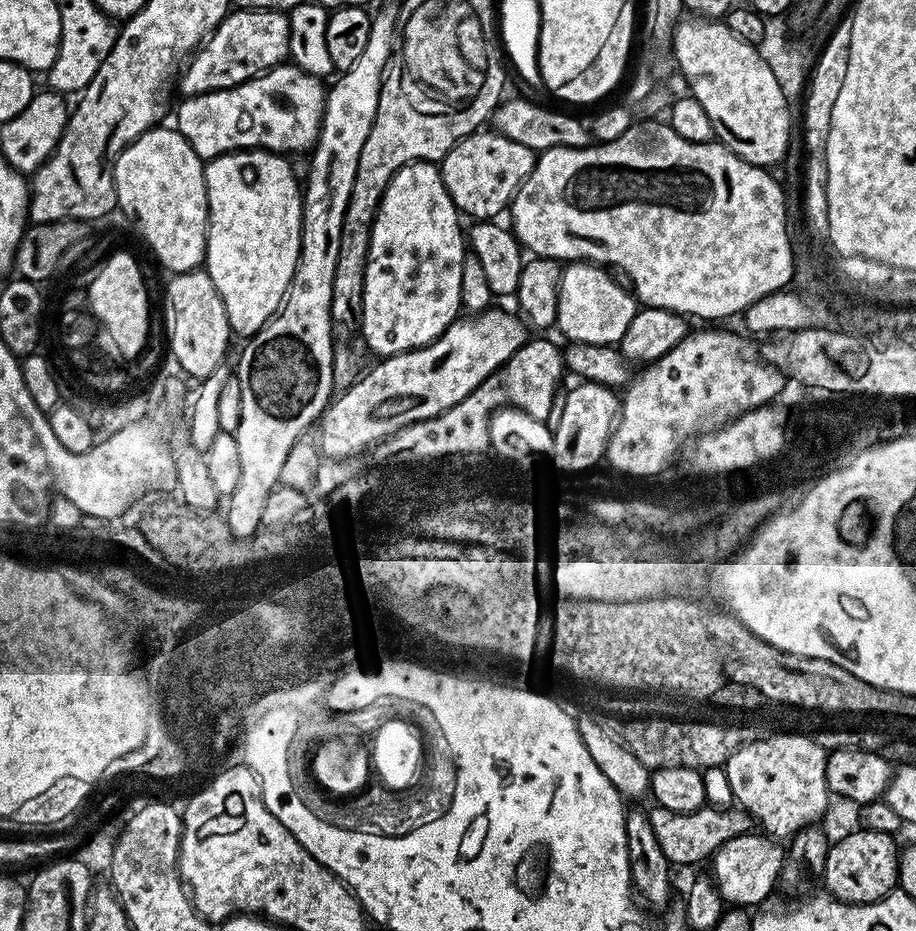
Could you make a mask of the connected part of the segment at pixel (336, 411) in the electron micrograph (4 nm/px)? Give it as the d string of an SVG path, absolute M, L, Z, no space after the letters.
M489 306L484 312L468 314L456 319L434 342L409 352L385 356L376 362L364 377L360 376L352 380L351 384L329 403L318 421L319 451L327 459L329 456L332 460L344 460L347 456L356 456L359 452L366 451L371 444L379 445L398 430L414 422L440 416L446 410L450 410L450 406L458 406L458 402L462 402L466 394L478 390L478 386L482 386L486 378L499 372L501 366L530 338L527 323L515 311L507 312L504 308L496 307Z

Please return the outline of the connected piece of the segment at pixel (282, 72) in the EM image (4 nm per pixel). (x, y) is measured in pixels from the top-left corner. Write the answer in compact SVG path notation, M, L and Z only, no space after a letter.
M285 62L233 88L223 88L217 92L181 99L181 104L176 108L174 127L186 138L186 142L190 142L190 146L205 162L214 159L215 156L241 150L263 150L277 154L304 151L307 153L316 143L324 117L326 88L320 84L323 84L321 77L312 76L295 64Z

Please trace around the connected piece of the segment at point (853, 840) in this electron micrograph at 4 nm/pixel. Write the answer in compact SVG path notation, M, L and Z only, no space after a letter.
M865 827L835 841L826 854L822 875L823 891L844 904L873 904L883 896L888 896L897 887L900 879L900 852L896 848L896 842L896 836L878 834Z

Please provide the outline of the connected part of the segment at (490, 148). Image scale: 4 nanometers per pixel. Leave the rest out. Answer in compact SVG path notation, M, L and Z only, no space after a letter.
M477 130L453 146L438 167L457 212L473 221L492 220L511 205L514 194L536 164L537 153L495 130Z

